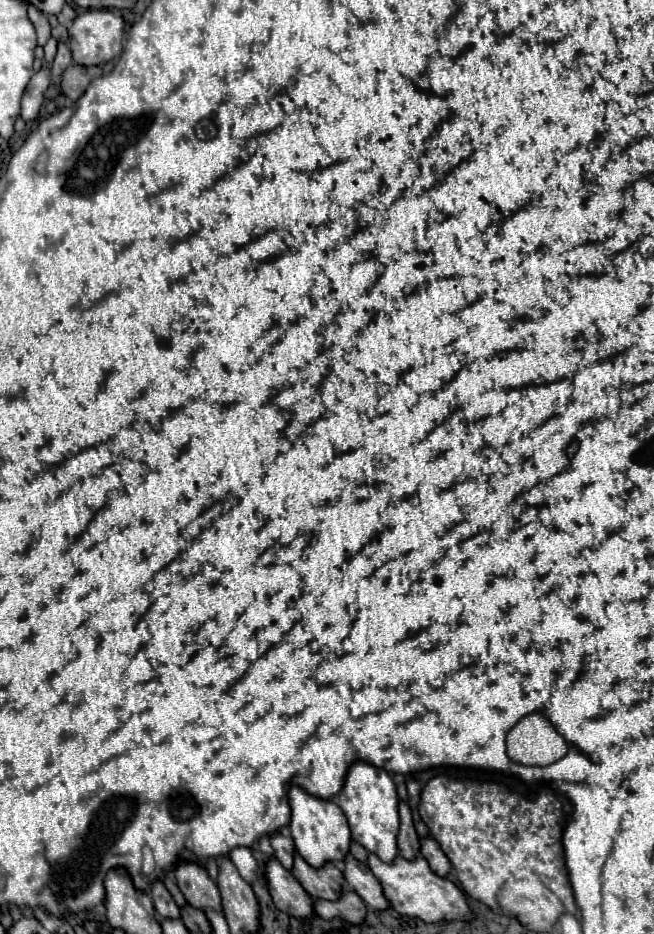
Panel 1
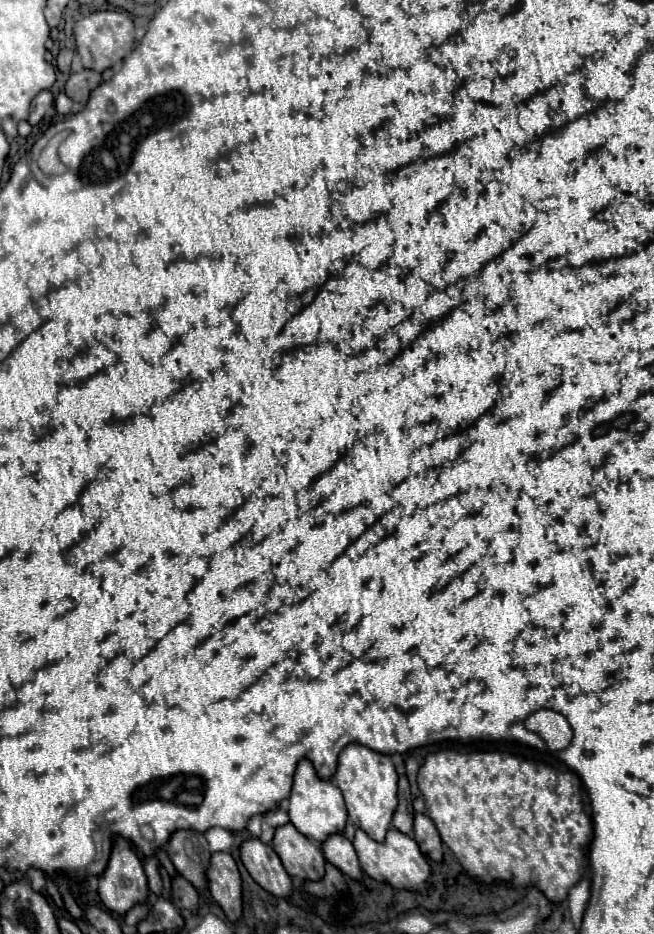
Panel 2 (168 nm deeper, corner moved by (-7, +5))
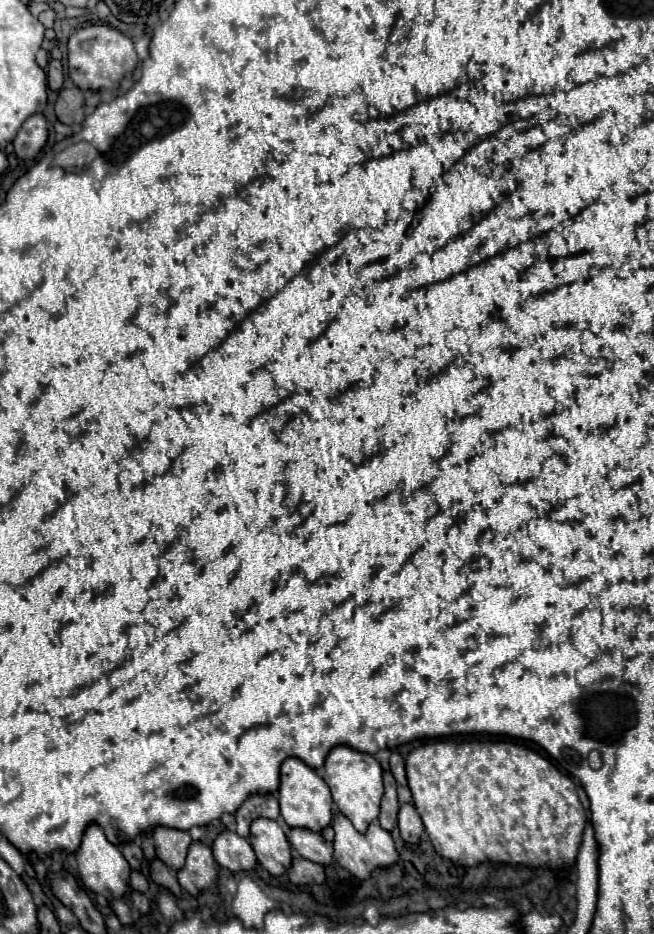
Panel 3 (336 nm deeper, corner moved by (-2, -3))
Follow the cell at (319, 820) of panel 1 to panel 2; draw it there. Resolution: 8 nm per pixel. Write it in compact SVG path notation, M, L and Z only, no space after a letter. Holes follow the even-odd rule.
M301 759L297 763L295 769L295 781L293 781L293 789L289 795L289 819L291 823L307 837L315 839L315 841L325 841L325 837L333 835L333 833L341 833L347 821L347 809L343 803L343 795L341 791L329 781L329 779L321 779L315 769L313 763L309 759Z

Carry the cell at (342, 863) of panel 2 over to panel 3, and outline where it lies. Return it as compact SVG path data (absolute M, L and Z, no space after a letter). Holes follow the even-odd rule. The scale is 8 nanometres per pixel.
M292 829L288 839L300 857L326 867L334 865L334 847L320 833L312 833L308 829Z

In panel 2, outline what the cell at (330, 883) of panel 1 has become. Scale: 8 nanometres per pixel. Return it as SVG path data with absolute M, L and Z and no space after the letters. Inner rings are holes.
M293 823L275 827L273 849L279 855L285 871L301 879L321 879L325 873L325 857L321 845L301 835Z

